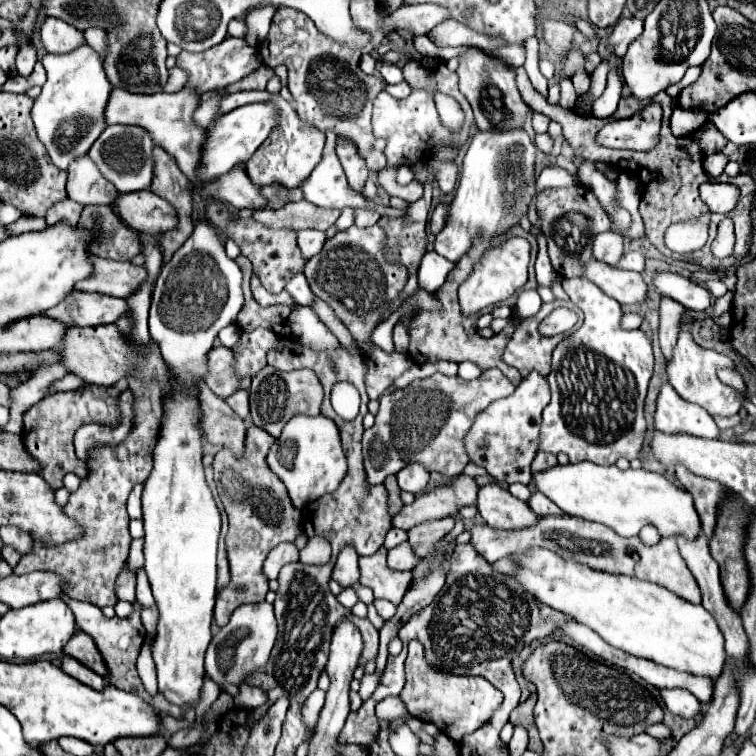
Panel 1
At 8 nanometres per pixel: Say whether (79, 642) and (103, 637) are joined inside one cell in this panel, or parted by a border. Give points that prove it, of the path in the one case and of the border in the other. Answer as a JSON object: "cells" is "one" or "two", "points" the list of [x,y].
{"cells":"two","points":[[76,629],[84,631],[94,640],[95,646],[100,651],[100,655],[106,664],[107,673],[105,678]]}

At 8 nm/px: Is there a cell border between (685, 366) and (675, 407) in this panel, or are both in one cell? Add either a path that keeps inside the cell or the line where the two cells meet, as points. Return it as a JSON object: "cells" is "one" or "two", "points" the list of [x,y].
{"cells":"two","points":[[667,382],[670,382],[670,385],[672,385],[676,393],[684,401],[703,407],[713,417]]}

